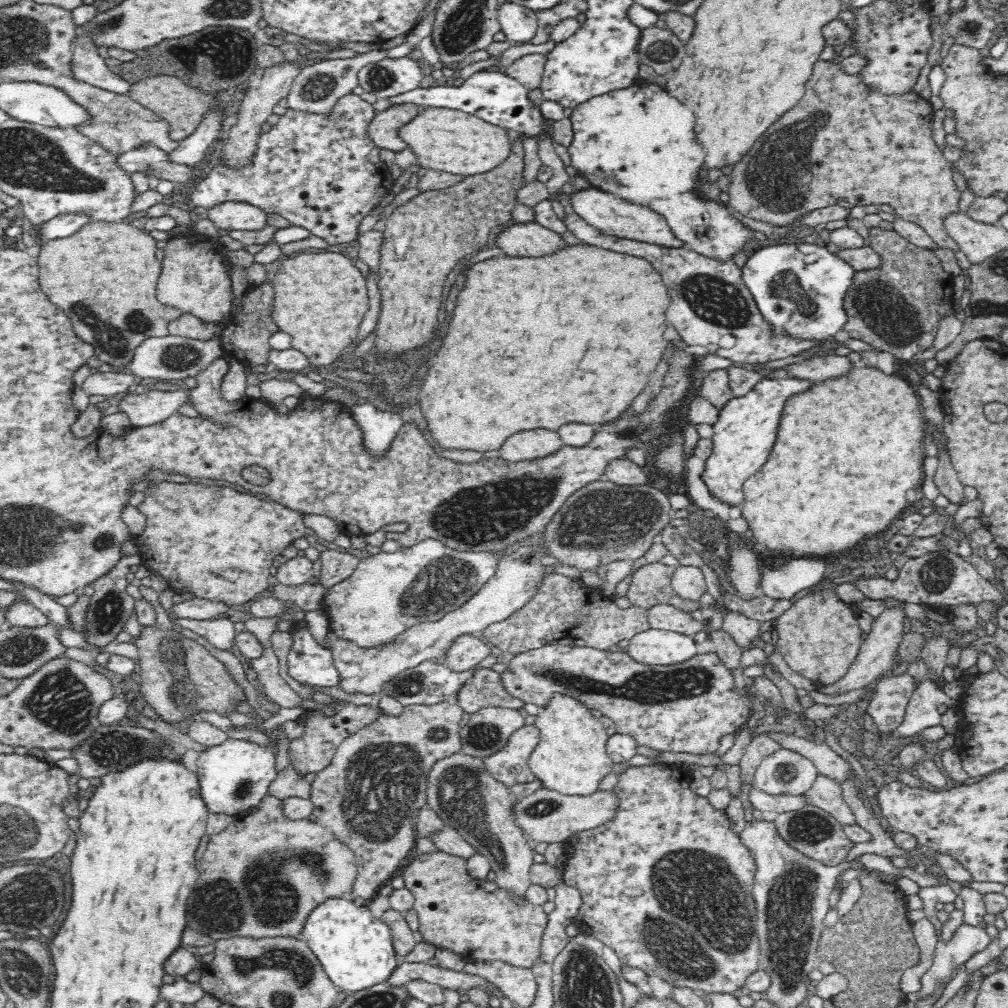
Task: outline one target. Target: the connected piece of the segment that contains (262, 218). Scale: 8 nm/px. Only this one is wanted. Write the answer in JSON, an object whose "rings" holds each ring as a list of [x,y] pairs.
{"rings":[[[220,203],[202,212],[215,228],[222,230],[260,230],[266,227],[267,213],[244,203]]]}

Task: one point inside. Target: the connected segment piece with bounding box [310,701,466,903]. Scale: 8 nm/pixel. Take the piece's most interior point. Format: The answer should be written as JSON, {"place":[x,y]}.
{"place":[370,796]}

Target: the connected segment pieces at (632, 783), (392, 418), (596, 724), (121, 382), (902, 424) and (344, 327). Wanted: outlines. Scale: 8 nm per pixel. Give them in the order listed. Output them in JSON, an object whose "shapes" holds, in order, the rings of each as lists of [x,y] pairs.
{"shapes":[[[[642,765],[642,766],[632,766],[628,769],[624,770],[622,774],[619,774],[620,780],[618,780],[618,784],[616,784],[616,791],[618,791],[618,795],[620,795],[620,806],[618,806],[618,810],[616,810],[616,816],[612,818],[612,820],[608,820],[606,824],[602,824],[602,826],[598,826],[596,829],[584,830],[584,832],[578,832],[575,836],[578,837],[578,842],[575,844],[565,845],[565,855],[568,857],[568,862],[564,866],[562,871],[562,882],[567,885],[573,886],[580,891],[582,897],[582,904],[579,908],[577,916],[574,918],[576,926],[579,928],[580,932],[593,936],[598,940],[602,940],[603,944],[606,944],[607,947],[610,947],[614,950],[614,953],[618,955],[622,964],[625,964],[630,967],[636,967],[638,969],[642,969],[648,976],[656,976],[662,978],[662,980],[666,980],[667,983],[676,987],[690,987],[691,990],[696,992],[706,992],[709,995],[733,995],[736,990],[740,990],[740,988],[746,985],[746,980],[750,977],[754,972],[757,972],[761,969],[761,947],[759,944],[759,939],[756,934],[752,934],[752,926],[754,926],[754,900],[752,900],[752,894],[750,894],[750,890],[752,890],[752,876],[755,872],[756,866],[753,862],[753,858],[751,854],[747,850],[746,847],[740,842],[739,836],[736,832],[732,831],[734,823],[732,819],[728,817],[725,809],[716,809],[714,808],[708,801],[707,797],[701,797],[694,793],[690,789],[690,781],[692,778],[691,770],[685,767],[681,767],[680,765]]],[[[359,402],[346,407],[346,411],[362,432],[362,448],[376,460],[386,458],[400,426],[404,424],[400,414],[380,410],[370,402]]],[[[557,695],[537,714],[535,723],[542,738],[529,758],[529,769],[543,788],[564,796],[592,796],[600,791],[600,782],[614,761],[606,750],[610,736],[599,718],[573,698]]],[[[100,372],[92,373],[86,378],[81,389],[88,395],[110,397],[119,392],[127,392],[128,388],[136,382],[134,373]]],[[[864,366],[862,372],[852,370],[850,376],[840,376],[840,378],[816,382],[814,388],[810,388],[810,392],[806,391],[806,394],[802,392],[802,394],[790,396],[785,404],[784,412],[782,412],[776,446],[774,446],[768,462],[762,466],[760,472],[756,472],[750,480],[746,480],[743,488],[742,519],[747,524],[746,529],[750,529],[752,532],[752,540],[764,544],[768,550],[780,550],[780,552],[788,550],[795,558],[834,558],[834,556],[848,553],[848,550],[858,546],[862,540],[877,537],[876,534],[889,529],[894,520],[899,521],[902,511],[910,504],[906,498],[908,490],[918,488],[925,480],[922,462],[927,456],[924,456],[922,442],[924,442],[924,432],[927,430],[919,396],[916,396],[910,383],[897,373],[885,374],[877,368]]],[[[315,250],[312,254],[296,253],[290,257],[283,257],[278,261],[277,274],[271,278],[274,287],[273,321],[278,328],[292,336],[292,344],[296,350],[304,352],[312,365],[332,367],[342,348],[346,348],[358,334],[360,322],[368,312],[368,294],[366,294],[366,278],[354,266],[352,259],[342,253],[323,252]]]]}

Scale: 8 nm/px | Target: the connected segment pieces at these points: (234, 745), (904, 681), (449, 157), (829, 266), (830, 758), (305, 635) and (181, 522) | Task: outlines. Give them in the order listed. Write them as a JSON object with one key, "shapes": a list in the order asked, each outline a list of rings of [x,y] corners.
{"shapes":[[[[228,738],[220,746],[201,752],[196,760],[199,795],[211,814],[226,814],[237,818],[256,806],[268,792],[268,786],[277,777],[276,755],[270,746],[256,744],[248,740]]],[[[903,669],[876,682],[867,711],[879,731],[892,734],[903,726],[905,708],[916,686],[916,679]]],[[[428,108],[402,128],[401,136],[416,156],[417,164],[432,170],[467,177],[488,173],[505,162],[512,152],[508,129],[490,124],[462,110]]],[[[810,241],[792,246],[762,246],[747,258],[741,277],[755,300],[771,336],[828,341],[848,322],[844,296],[852,287],[856,269],[824,246]]],[[[772,734],[782,747],[792,749],[808,757],[819,774],[826,775],[840,784],[854,769],[850,763],[834,752],[825,742],[816,744],[794,734]]],[[[304,621],[297,622],[291,634],[294,643],[287,657],[288,674],[302,684],[340,687],[340,671],[329,647],[316,640]]],[[[166,480],[154,482],[146,488],[146,500],[138,504],[138,510],[146,516],[142,534],[134,536],[141,564],[163,576],[173,592],[189,592],[196,597],[221,602],[229,608],[267,594],[270,590],[268,578],[271,576],[272,560],[280,556],[296,538],[306,537],[309,533],[305,514],[274,500],[266,502],[252,494],[242,494],[214,484],[180,484]]]]}

